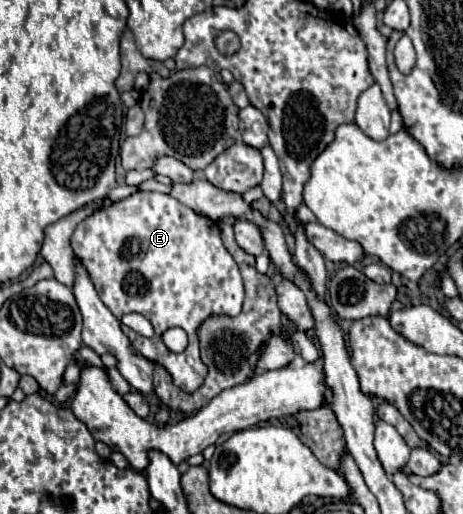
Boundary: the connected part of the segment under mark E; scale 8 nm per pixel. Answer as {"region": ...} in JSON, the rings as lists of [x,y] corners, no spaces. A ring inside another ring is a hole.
{"region":[[[137,191],[127,199],[121,199],[109,207],[101,207],[99,211],[83,219],[71,235],[71,247],[77,259],[87,269],[89,279],[93,287],[99,291],[101,301],[117,319],[121,319],[125,313],[141,313],[155,327],[155,337],[149,339],[135,333],[127,325],[121,325],[131,345],[145,359],[161,363],[171,373],[173,383],[179,389],[187,393],[199,389],[207,377],[207,365],[201,361],[199,353],[199,337],[197,337],[199,325],[211,315],[235,317],[241,313],[243,305],[243,281],[239,275],[239,267],[233,261],[231,253],[223,247],[219,225],[207,217],[195,215],[195,211],[191,211],[187,205],[181,205],[171,195]],[[169,327],[183,327],[189,335],[189,347],[179,355],[171,353],[161,341],[163,329]]]}

